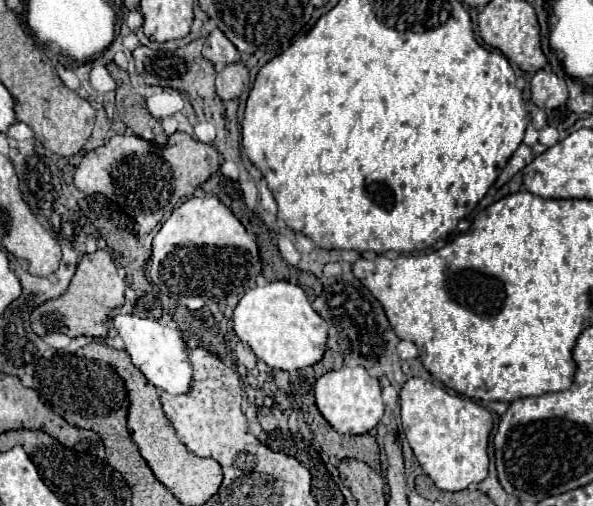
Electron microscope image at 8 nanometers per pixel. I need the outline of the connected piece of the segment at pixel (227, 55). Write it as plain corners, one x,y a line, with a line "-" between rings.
213,30
203,46
203,56
213,64
233,64
239,60
239,50
227,40
221,30

